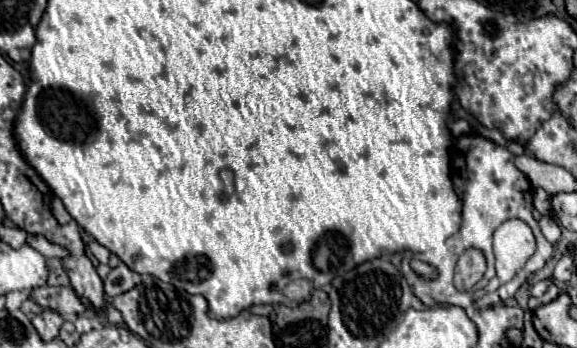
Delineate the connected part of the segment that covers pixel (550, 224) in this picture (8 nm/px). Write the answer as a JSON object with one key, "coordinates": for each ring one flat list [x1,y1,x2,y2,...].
{"coordinates":[[540,217,540,229,542,229,542,235,554,245,558,239,560,239,560,227,558,227,558,223,552,219,552,217]]}

